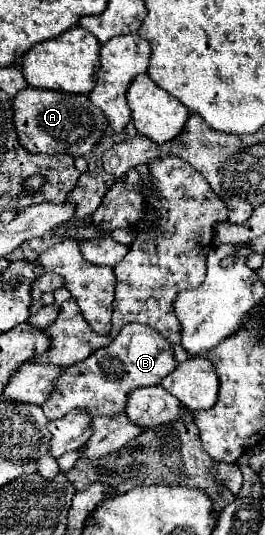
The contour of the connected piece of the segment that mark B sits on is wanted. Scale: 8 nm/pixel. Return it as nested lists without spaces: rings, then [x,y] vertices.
[[[125,324],[109,346],[93,352],[89,358],[85,358],[85,362],[63,368],[61,376],[55,380],[49,400],[41,404],[41,408],[49,420],[57,420],[71,410],[87,412],[91,418],[115,418],[125,412],[127,398],[133,390],[161,384],[161,380],[171,374],[175,366],[177,362],[173,358],[171,344],[161,334],[145,324]]]

